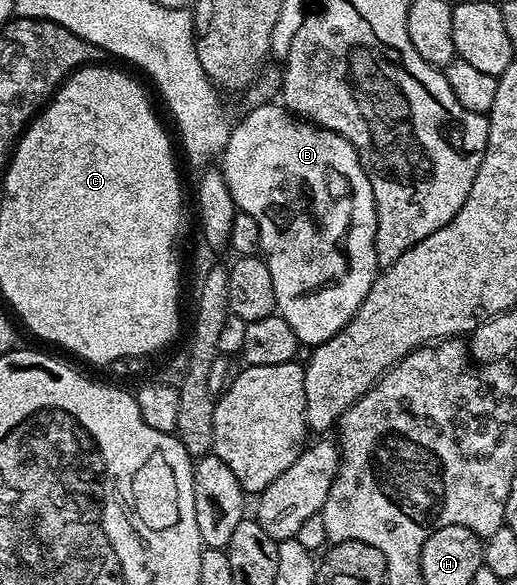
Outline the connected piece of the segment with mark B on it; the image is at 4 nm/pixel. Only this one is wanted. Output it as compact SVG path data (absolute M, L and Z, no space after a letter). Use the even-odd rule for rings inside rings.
M273 102L251 106L251 111L231 126L228 145L220 156L220 170L235 208L256 217L256 221L264 225L267 240L276 238L282 231L283 249L290 251L294 247L294 263L284 264L282 271L298 284L294 287L294 299L281 300L280 313L284 321L292 325L292 333L296 333L299 344L317 345L344 329L380 274L374 244L378 214L372 185L352 144L334 131L325 131L323 127L295 117L285 106L274 106Z

